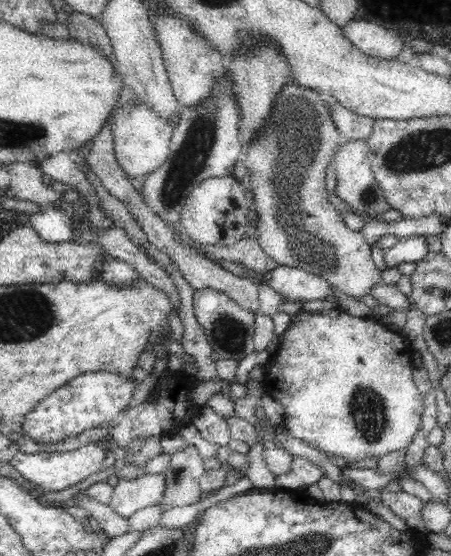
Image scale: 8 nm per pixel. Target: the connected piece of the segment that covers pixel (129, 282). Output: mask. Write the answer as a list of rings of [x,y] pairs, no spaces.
[[[105,257],[100,260],[100,267],[90,276],[90,280],[123,290],[139,284],[142,277],[128,262],[115,257]]]

